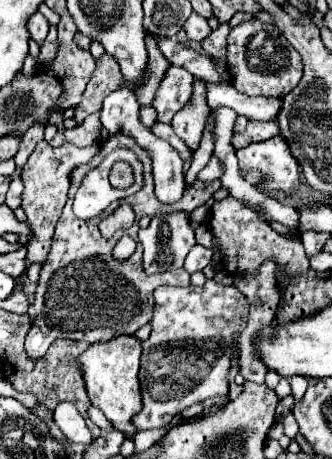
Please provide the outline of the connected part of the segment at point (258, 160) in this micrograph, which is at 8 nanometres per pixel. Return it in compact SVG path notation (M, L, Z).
M281 134L237 150L237 158L239 168L259 170L267 176L267 182L261 184L265 190L281 190L291 194L299 188L299 164L291 156L291 150Z

